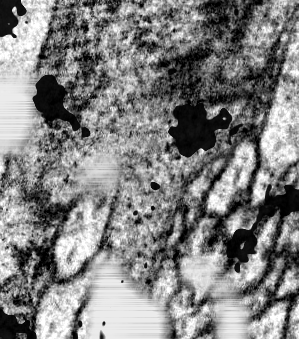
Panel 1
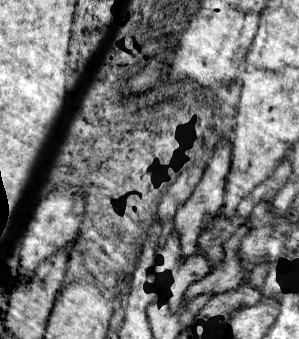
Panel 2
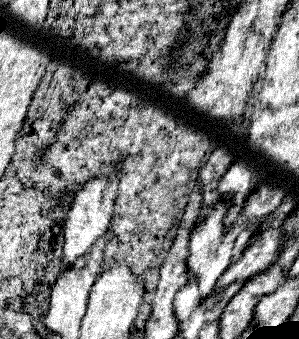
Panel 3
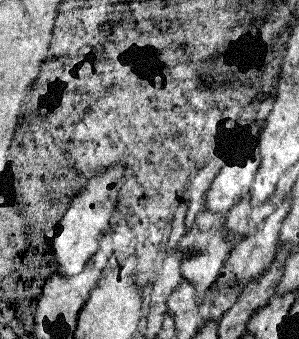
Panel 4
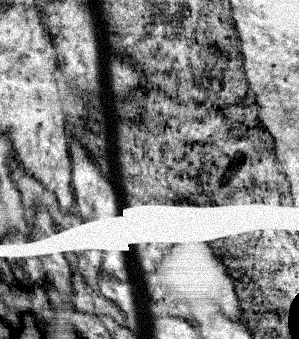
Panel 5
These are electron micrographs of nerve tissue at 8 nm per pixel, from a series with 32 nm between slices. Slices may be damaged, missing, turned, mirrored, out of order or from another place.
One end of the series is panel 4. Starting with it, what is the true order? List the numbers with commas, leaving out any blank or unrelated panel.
4, 1, 3, 2, 5

